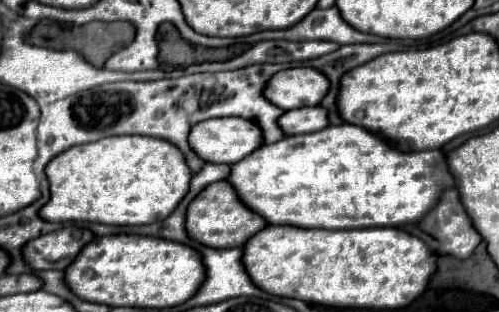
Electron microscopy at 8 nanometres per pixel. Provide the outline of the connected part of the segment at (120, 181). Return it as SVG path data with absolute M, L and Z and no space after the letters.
M111 136L97 142L79 144L55 156L45 172L51 184L51 200L39 212L45 220L81 220L117 226L163 222L189 192L189 182L193 178L193 172L187 166L183 152L175 144L153 136Z

